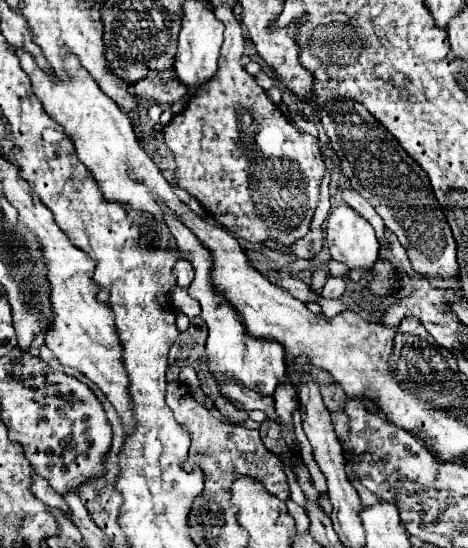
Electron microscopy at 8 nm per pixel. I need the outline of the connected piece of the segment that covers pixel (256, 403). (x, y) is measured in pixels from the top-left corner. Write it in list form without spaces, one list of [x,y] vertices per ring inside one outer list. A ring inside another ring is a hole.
[[[227,385],[227,387],[219,387],[219,389],[221,389],[221,393],[223,393],[225,397],[231,399],[231,403],[233,403],[237,409],[241,409],[241,411],[245,411],[245,413],[259,409],[259,411],[263,411],[263,413],[267,415],[267,419],[277,421],[275,403],[273,403],[271,397],[261,397],[259,393],[253,393],[253,391],[245,389],[243,385]]]

